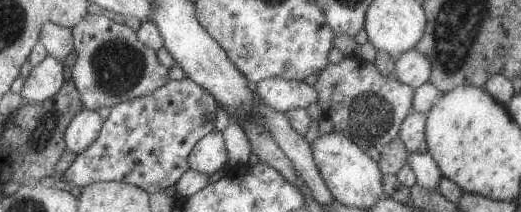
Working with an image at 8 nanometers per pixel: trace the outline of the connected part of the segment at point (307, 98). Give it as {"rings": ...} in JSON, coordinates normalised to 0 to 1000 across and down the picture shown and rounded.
{"rings":[[[509,368],[488,396],[486,420],[511,500],[545,538],[557,514],[585,514],[591,491],[608,476],[603,410],[582,382]]]}

